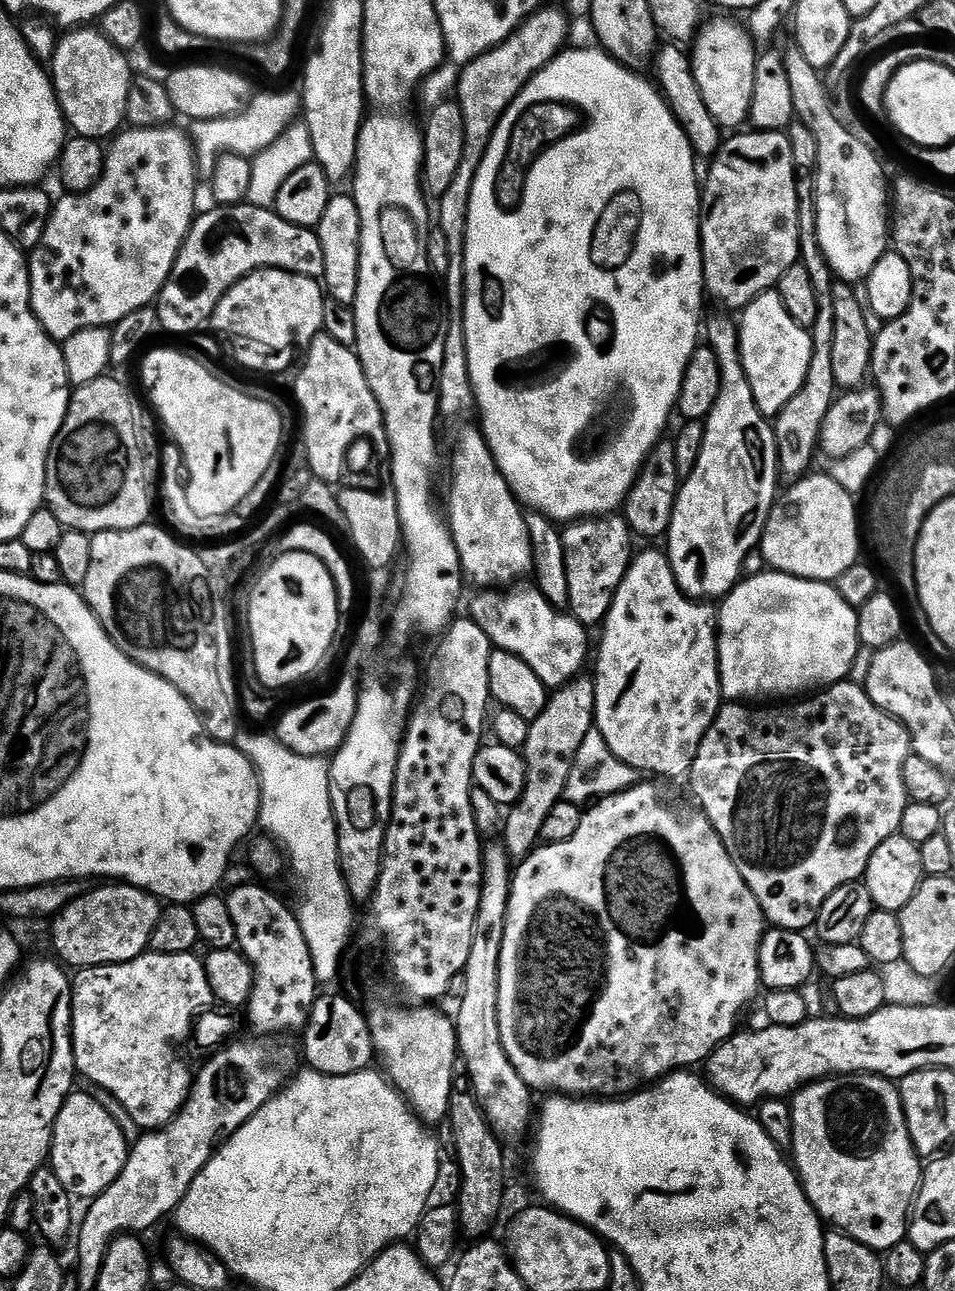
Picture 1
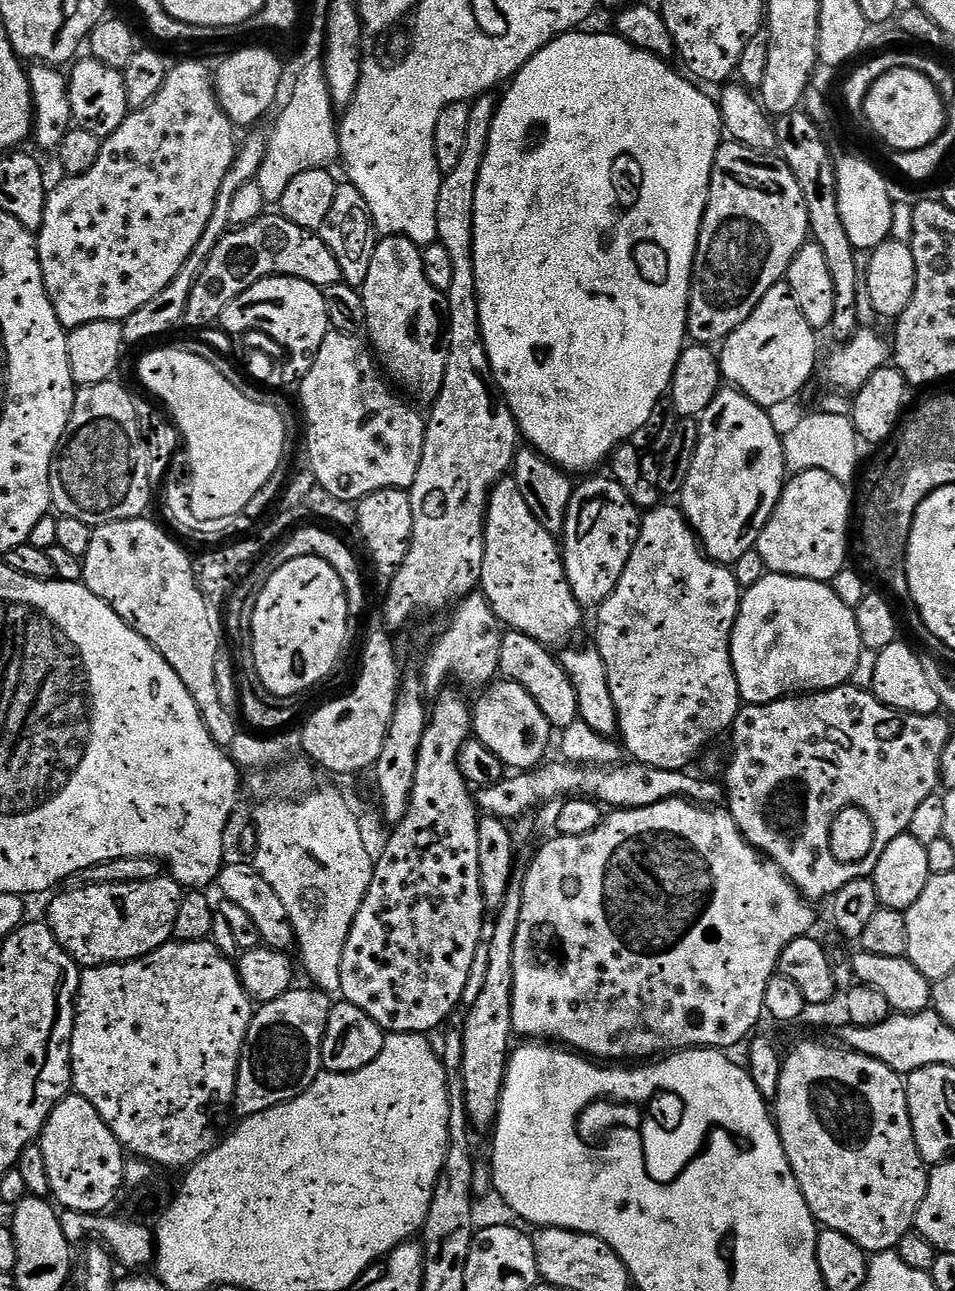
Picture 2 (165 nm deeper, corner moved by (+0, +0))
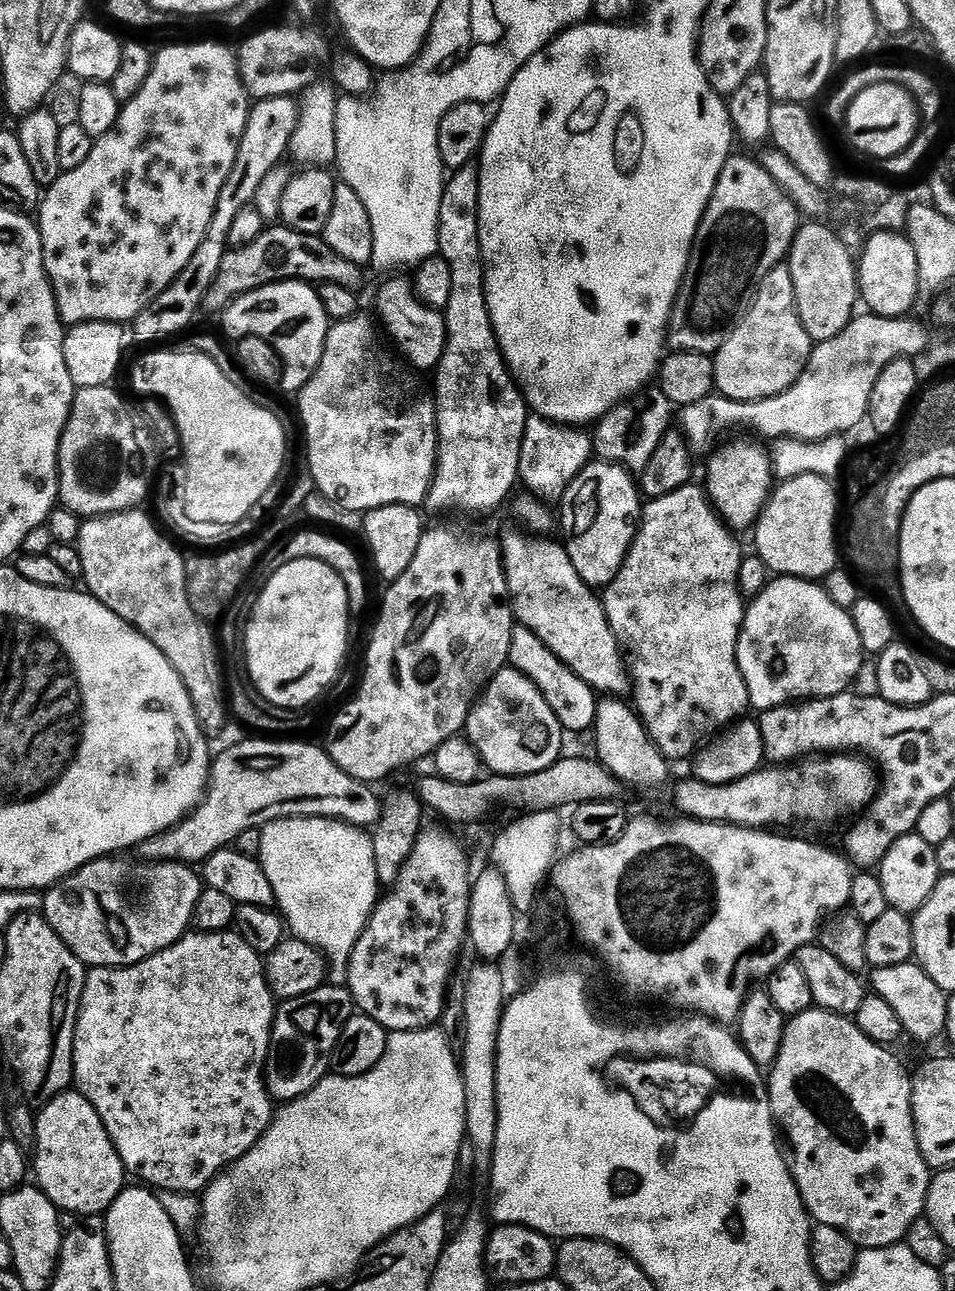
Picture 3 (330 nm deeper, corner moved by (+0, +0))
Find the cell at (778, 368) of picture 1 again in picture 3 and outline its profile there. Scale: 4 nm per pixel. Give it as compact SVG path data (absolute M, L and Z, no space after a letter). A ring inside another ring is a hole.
M787 263L779 264L760 283L744 321L715 353L715 391L732 400L765 400L782 394L806 371L813 347L796 309L794 278L790 278Z

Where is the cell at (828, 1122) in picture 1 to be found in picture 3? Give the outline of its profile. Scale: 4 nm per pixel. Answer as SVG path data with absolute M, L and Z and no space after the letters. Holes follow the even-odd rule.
M812 1006L807 1012L798 1013L785 1023L780 1049L770 1065L772 1073L767 1073L766 1076L768 1104L772 1107L772 1118L783 1139L784 1136L788 1139L788 1148L786 1144L788 1169L804 1203L804 1209L816 1224L834 1226L834 1230L842 1230L842 1234L849 1236L853 1244L861 1249L885 1248L891 1244L901 1243L907 1237L914 1221L925 1215L928 1203L930 1169L922 1158L916 1141L916 1127L912 1117L912 1076L900 1065L900 1060L894 1053L895 1051L870 1042L870 1038L866 1038L866 1034L858 1030L855 1019Z

